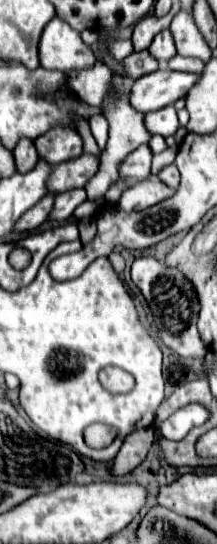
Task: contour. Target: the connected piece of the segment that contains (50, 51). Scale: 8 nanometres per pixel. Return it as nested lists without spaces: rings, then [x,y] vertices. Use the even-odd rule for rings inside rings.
[[[54,17],[42,31],[38,45],[40,65],[56,71],[80,71],[94,65],[94,53],[82,43],[80,33],[68,27],[62,19]]]

